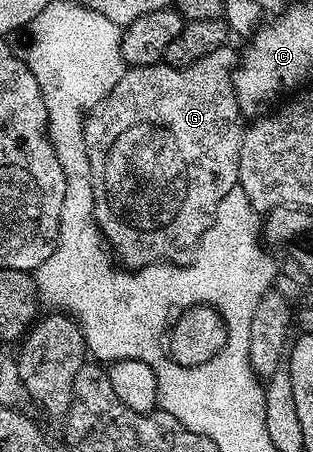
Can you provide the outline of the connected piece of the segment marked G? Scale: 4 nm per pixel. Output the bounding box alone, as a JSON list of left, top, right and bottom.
[84,45,244,269]

